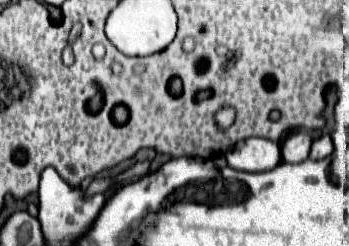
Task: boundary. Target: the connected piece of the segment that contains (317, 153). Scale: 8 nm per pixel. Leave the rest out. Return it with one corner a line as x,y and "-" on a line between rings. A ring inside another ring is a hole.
324,134
320,140
314,140
312,152
310,152
312,160
322,160
322,158
326,158
330,154
332,154
332,138
328,134

